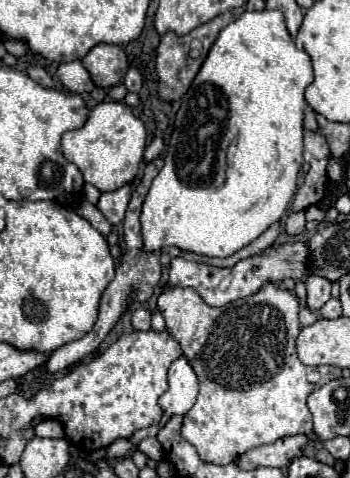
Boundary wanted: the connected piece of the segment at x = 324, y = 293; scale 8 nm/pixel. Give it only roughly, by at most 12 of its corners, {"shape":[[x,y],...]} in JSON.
{"shape":[[310,276],[308,308],[318,312],[330,300],[330,282]]}

